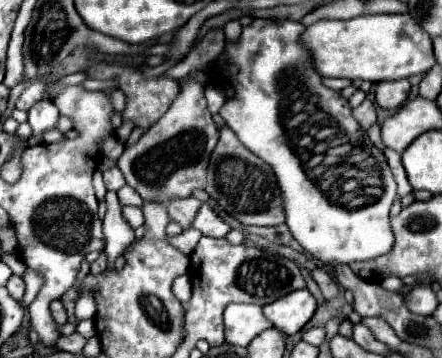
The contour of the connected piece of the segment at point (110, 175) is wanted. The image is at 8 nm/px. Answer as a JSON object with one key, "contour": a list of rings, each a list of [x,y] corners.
{"contour":[[[117,166],[103,170],[103,180],[105,180],[107,190],[115,190],[117,192],[121,186],[125,186],[125,178],[123,178],[123,174],[121,174],[121,170]]]}

